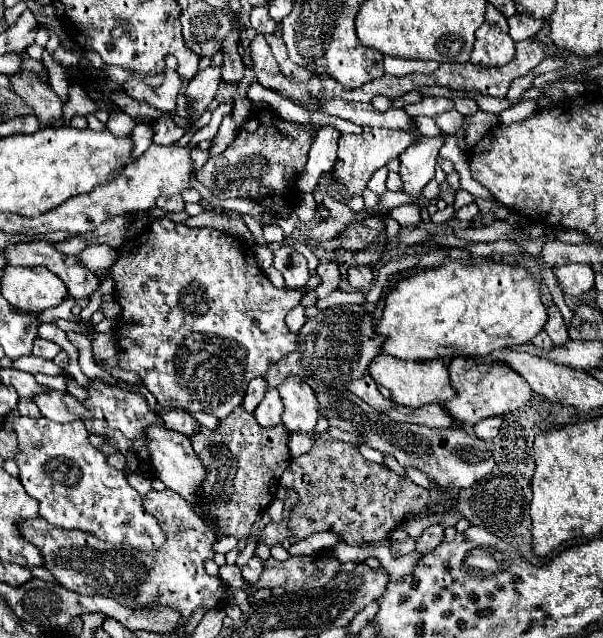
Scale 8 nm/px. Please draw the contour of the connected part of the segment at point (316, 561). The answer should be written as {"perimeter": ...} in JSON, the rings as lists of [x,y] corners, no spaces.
{"perimeter":[[[317,552],[313,556],[293,556],[285,562],[269,558],[261,578],[251,584],[255,590],[283,586],[287,592],[303,588],[325,586],[339,570],[339,562],[329,552]]]}

